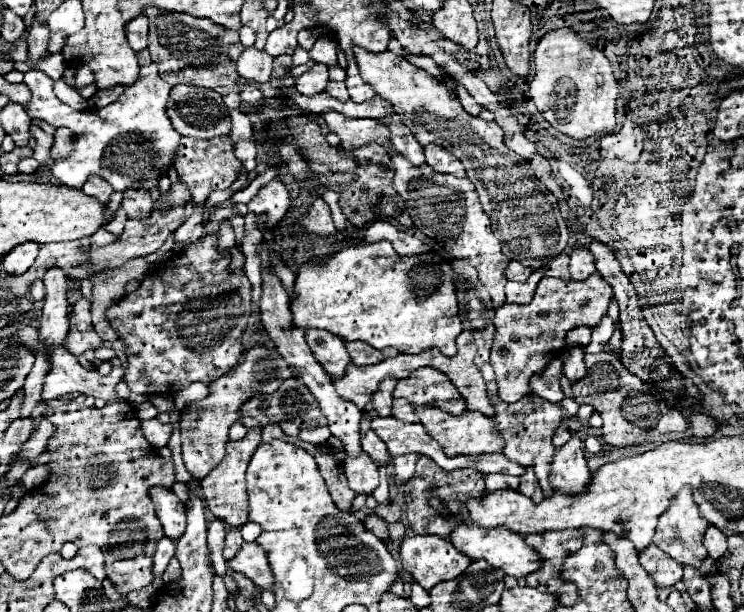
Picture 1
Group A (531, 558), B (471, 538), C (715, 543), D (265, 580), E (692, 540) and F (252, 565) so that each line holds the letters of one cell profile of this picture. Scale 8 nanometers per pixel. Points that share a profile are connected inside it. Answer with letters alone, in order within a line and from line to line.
A B
C
D F
E

